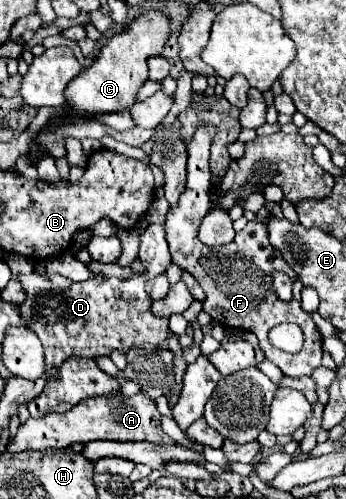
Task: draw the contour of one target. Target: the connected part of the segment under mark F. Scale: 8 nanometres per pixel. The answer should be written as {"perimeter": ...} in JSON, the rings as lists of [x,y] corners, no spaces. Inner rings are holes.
{"perimeter":[[[200,127],[192,135],[192,143],[188,143],[188,179],[184,195],[180,195],[180,203],[176,207],[170,207],[164,227],[166,227],[166,239],[170,245],[172,263],[176,263],[182,271],[188,271],[204,289],[204,311],[224,327],[236,327],[250,331],[258,337],[262,351],[266,353],[266,359],[270,359],[274,365],[280,367],[280,371],[288,377],[302,377],[312,375],[314,369],[320,367],[322,361],[322,335],[318,333],[310,313],[306,313],[300,307],[300,289],[302,283],[296,279],[296,273],[292,267],[270,247],[266,237],[266,225],[264,221],[250,221],[240,233],[236,233],[234,241],[222,247],[208,247],[198,239],[198,227],[204,219],[204,215],[210,211],[210,199],[208,199],[208,185],[210,185],[210,143],[212,143],[212,127]],[[274,269],[284,271],[294,281],[292,301],[280,301],[270,291],[270,273]],[[280,323],[296,323],[304,331],[304,347],[290,355],[286,351],[280,351],[270,345],[268,331]]]}

